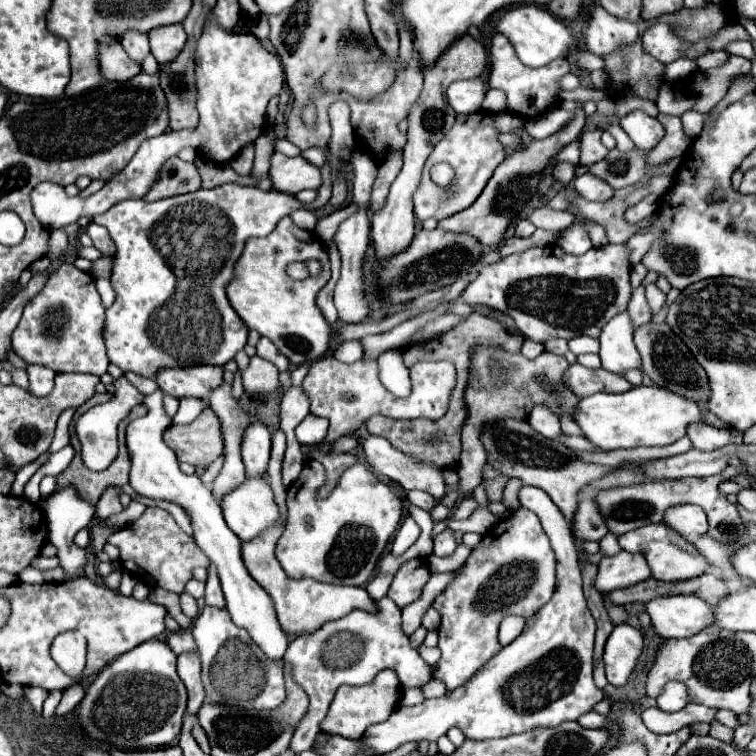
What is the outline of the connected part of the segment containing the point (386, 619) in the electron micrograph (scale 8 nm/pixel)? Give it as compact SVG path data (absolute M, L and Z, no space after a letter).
M387 596L377 600L375 606L377 612L353 610L347 616L325 622L319 630L297 636L289 642L283 660L291 664L295 682L299 682L309 696L309 710L297 724L291 740L291 750L295 754L313 746L313 740L321 732L319 722L325 718L339 686L369 684L381 670L397 672L403 686L419 686L419 682L425 684L429 680L429 664L425 664L417 650L411 648L409 638L401 630L401 608Z

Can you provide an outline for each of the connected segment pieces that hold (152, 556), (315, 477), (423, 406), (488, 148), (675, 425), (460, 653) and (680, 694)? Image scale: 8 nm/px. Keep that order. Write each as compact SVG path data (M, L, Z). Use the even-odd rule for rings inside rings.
M147 508L139 520L125 526L119 532L113 532L107 538L109 544L121 550L121 566L139 582L151 588L163 588L175 594L183 592L183 586L191 580L191 572L197 566L207 568L211 560L199 550L193 536L187 536L171 518L169 512L161 508Z
M307 460L299 478L287 488L287 526L275 548L277 560L281 562L285 574L291 578L315 578L331 584L363 586L375 574L377 562L385 552L389 538L399 526L403 498L393 486L377 480L377 476L363 464L347 468L327 498L317 496L317 488L323 482L325 482L323 464L319 460Z
M323 356L313 362L309 374L303 380L303 388L311 398L311 412L315 416L329 418L329 432L321 446L359 432L371 416L389 416L389 418L429 418L439 420L447 412L447 402L455 386L455 366L451 362L417 362L409 368L411 376L411 394L407 398L397 398L389 392L379 380L377 362L355 362L341 364L331 356Z
M469 114L469 116L457 116L453 128L449 130L449 134L433 148L431 156L425 162L425 170L423 170L423 180L419 190L413 196L413 204L415 204L415 216L419 220L427 220L427 218L449 218L465 208L469 208L475 198L483 192L485 184L489 182L489 178L493 176L495 168L505 160L505 150L497 140L497 130L491 124L491 114ZM439 162L447 162L453 166L455 170L455 178L451 182L453 190L445 190L439 188L435 184L431 184L429 178L429 170L431 166L439 164Z
M637 386L621 394L597 392L581 398L573 412L575 424L583 436L601 450L637 448L637 446L667 446L685 436L687 424L701 420L695 400L671 394L659 386Z
M519 508L511 518L499 522L493 530L497 530L497 536L485 534L481 538L481 542L471 550L465 564L459 568L457 576L433 602L433 608L441 614L441 624L437 628L441 658L431 666L431 680L441 680L447 690L455 690L455 686L467 682L475 670L479 670L501 650L497 642L497 628L503 616L519 614L523 618L531 618L541 606L549 602L555 590L555 554L549 546L547 534L541 528L539 518L531 510Z
M669 682L663 692L655 698L657 706L663 710L663 712L675 712L675 710L681 710L687 702L689 702L689 696L687 696L687 688L683 688L681 682Z

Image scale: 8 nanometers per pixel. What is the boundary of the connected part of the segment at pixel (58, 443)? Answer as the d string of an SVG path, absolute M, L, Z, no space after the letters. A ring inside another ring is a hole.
M67 408L59 420L57 420L57 428L55 428L55 436L53 436L53 442L49 446L49 452L59 452L61 448L65 448L69 444L69 424L71 424L71 418L75 414L75 408Z

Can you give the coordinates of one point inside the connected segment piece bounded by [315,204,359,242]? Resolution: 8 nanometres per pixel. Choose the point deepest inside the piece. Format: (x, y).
(326, 228)

